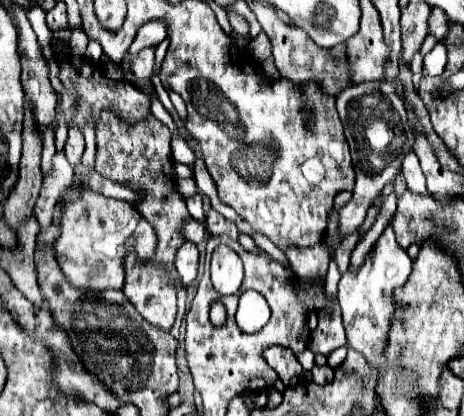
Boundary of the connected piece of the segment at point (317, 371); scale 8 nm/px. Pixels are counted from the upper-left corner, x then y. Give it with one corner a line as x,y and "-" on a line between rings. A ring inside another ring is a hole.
315,365
315,367
311,369
311,373
313,373
313,381
315,381
317,385
327,385
327,383
331,381
333,369
331,369
329,365

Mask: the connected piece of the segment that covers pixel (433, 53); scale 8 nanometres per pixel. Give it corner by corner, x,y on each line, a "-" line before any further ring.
437,41
437,45
423,57
423,75
441,75
443,69
445,69
445,63
447,63
447,49
441,41

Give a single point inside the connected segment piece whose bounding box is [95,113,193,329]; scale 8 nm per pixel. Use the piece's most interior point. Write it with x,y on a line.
139,157

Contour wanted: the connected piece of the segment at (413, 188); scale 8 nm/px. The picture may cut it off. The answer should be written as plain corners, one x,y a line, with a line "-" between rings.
407,153
405,161
403,161
403,175
407,181
407,189
415,195
429,195
427,185
425,185
425,175
421,173
419,161
415,153

